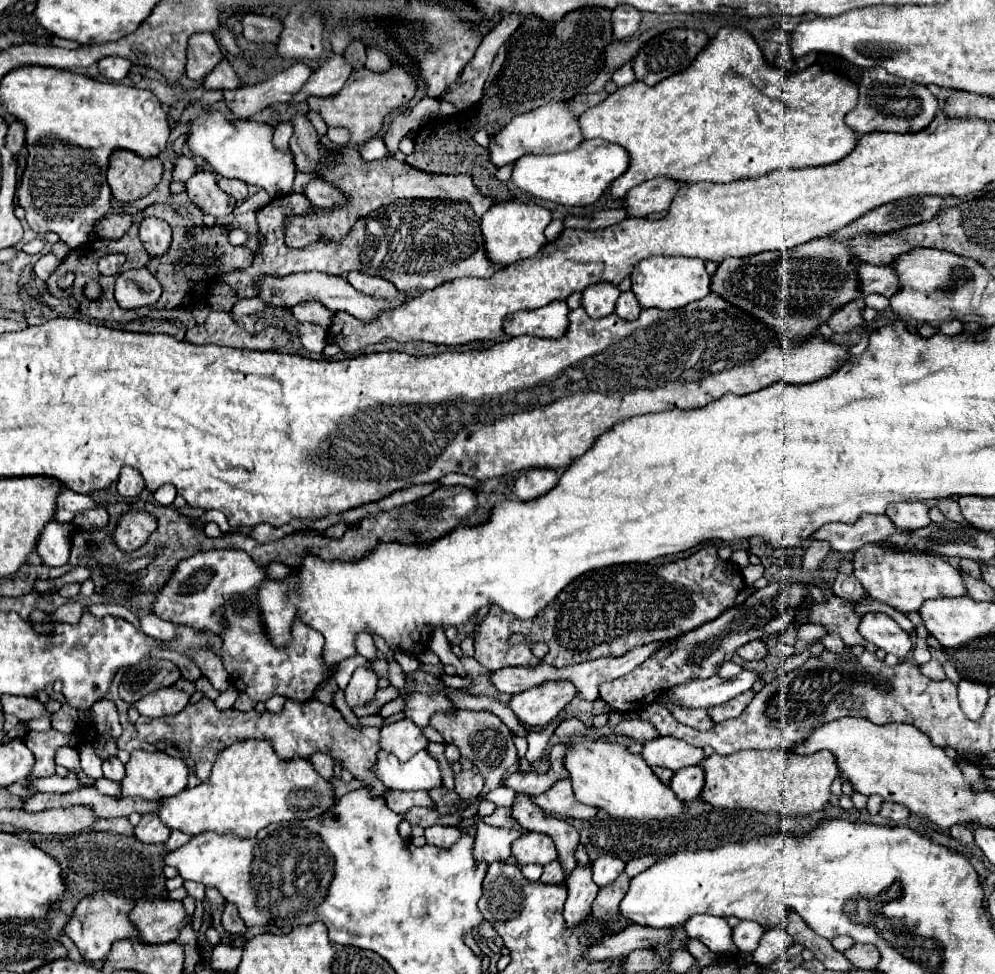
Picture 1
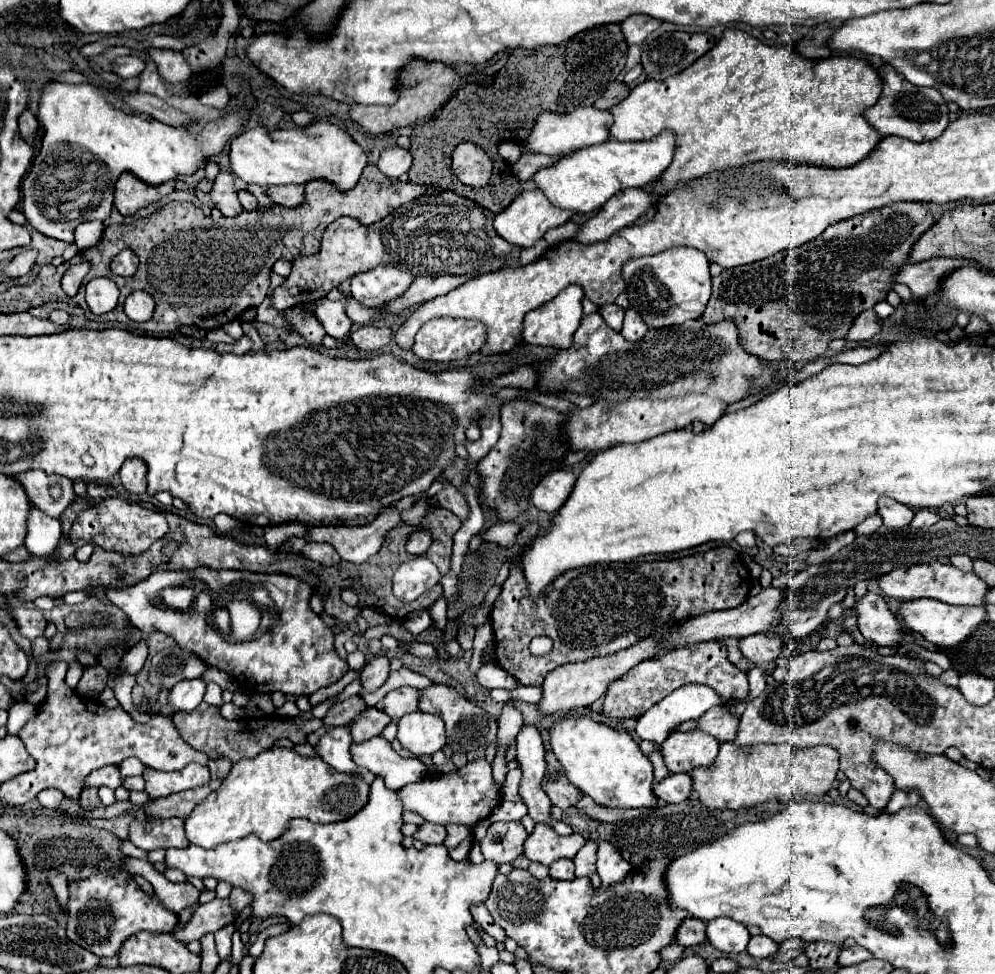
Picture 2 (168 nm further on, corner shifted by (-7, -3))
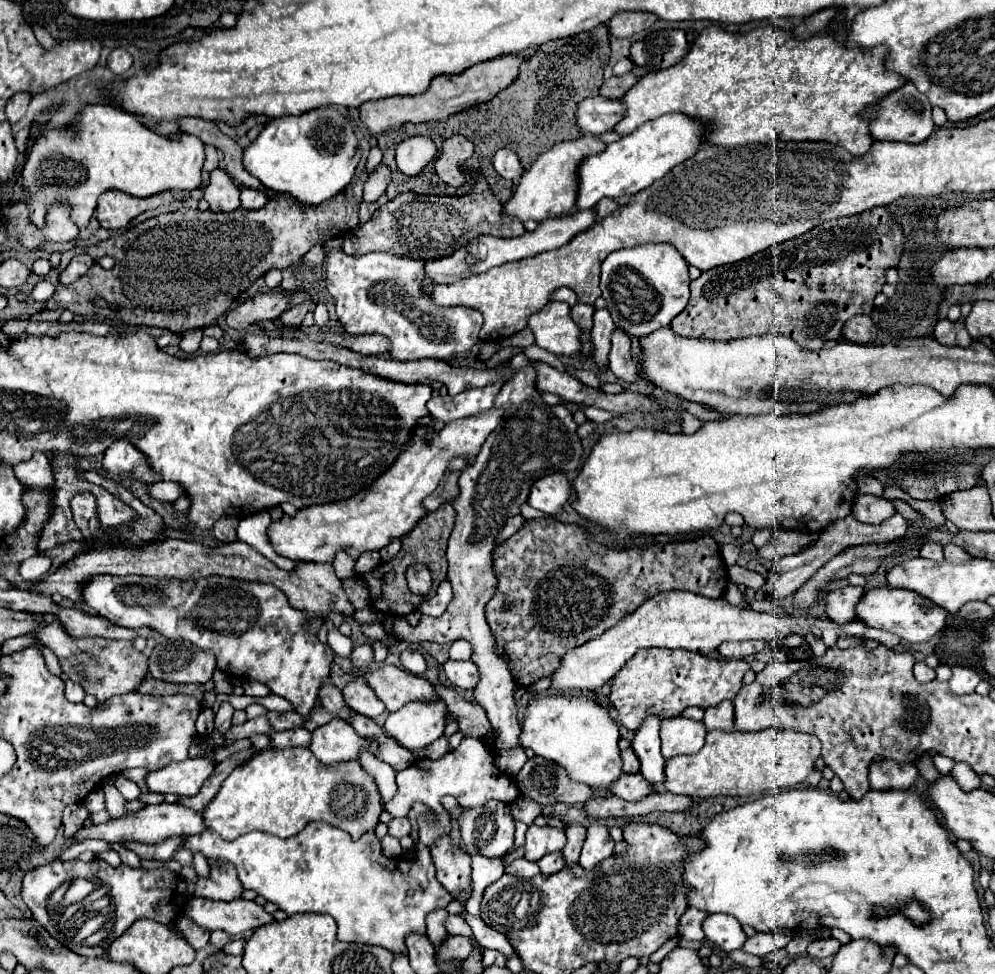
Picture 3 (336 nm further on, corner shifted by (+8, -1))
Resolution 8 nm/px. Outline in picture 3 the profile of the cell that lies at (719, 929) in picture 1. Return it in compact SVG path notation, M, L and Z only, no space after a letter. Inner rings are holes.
M710 914L706 920L704 920L704 934L706 938L722 948L724 952L730 952L730 950L738 950L742 948L744 940L746 940L746 934L740 926L740 922L736 922L736 918L732 916L724 916L724 914Z

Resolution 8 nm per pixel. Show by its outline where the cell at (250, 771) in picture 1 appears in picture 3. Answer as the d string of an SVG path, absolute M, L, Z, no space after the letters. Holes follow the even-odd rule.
M296 746L284 750L266 748L254 754L248 764L238 766L224 780L220 792L202 814L208 828L224 840L236 840L252 830L290 838L316 820L338 826L356 840L378 826L380 812L382 796L374 778L358 760L324 766L308 748Z

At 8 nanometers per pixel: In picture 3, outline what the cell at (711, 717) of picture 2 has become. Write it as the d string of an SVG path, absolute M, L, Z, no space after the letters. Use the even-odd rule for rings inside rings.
M732 700L720 702L712 708L706 708L704 714L704 724L710 730L734 730L734 704Z

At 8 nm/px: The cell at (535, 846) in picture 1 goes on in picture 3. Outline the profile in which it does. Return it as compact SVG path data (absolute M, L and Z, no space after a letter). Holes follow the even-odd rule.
M528 826L526 832L526 860L534 860L538 862L544 854L548 852L556 852L562 850L566 844L566 834L562 828L554 828L554 826Z

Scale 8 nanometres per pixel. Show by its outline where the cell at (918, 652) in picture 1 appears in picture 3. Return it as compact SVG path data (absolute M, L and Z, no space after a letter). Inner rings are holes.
M916 662L914 664L914 676L920 684L926 684L926 682L932 682L936 678L936 672L932 668L928 668L926 662Z

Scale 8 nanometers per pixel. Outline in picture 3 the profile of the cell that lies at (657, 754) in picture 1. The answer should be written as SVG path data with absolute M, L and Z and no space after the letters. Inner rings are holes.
M684 716L660 722L662 756L666 760L680 754L696 754L704 746L704 738L706 738L704 722L688 720Z

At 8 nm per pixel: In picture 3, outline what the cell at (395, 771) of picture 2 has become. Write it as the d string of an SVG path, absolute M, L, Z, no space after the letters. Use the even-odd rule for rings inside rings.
M338 718L330 720L324 726L318 726L312 732L310 740L310 750L324 764L358 758L362 748L368 748L372 754L376 754L378 744L368 744L362 736L356 734L356 730L348 722Z

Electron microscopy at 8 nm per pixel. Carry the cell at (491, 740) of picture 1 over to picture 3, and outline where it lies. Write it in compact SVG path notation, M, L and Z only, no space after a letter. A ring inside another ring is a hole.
M380 666L362 674L376 696L386 704L388 712L396 712L400 706L412 700L436 700L436 692L426 678L418 678L396 666Z

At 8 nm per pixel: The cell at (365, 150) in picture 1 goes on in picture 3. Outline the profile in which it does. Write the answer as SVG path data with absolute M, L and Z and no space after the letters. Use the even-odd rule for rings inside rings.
M316 108L298 116L282 116L270 120L260 136L244 150L244 166L250 174L254 174L268 190L290 194L304 206L318 206L336 194L340 194L354 178L356 166L362 154L358 150L358 138L354 128L336 108Z

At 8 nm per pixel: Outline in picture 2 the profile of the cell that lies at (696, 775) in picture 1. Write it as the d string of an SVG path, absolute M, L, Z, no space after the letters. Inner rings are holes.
M669 774L667 780L655 784L655 794L663 802L685 802L693 792L693 778L689 774Z

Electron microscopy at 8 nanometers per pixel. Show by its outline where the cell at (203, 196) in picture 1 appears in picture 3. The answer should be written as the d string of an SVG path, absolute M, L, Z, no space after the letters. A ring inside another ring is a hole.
M220 168L210 172L210 184L204 190L204 200L208 200L214 212L232 212L240 208L240 188L238 184Z

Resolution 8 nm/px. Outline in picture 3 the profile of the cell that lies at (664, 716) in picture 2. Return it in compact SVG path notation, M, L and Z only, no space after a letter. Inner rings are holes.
M646 718L642 722L640 730L636 732L636 738L632 740L634 754L640 760L640 774L652 784L664 782L664 758L660 754L660 738L658 738L660 720L658 718Z

